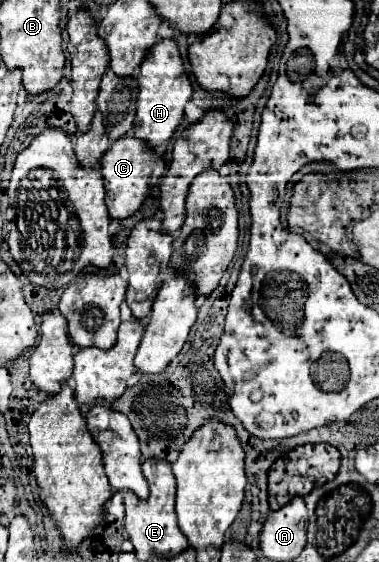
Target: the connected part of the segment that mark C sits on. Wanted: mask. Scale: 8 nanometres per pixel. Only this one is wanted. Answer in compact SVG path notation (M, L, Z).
M123 136L121 140L115 140L113 146L101 158L101 172L107 190L105 204L109 208L111 218L127 218L135 214L141 208L149 190L159 184L159 178L165 174L165 168L167 168L165 158L161 158L155 152L155 148L151 148L147 142L143 144L143 140L131 136Z

